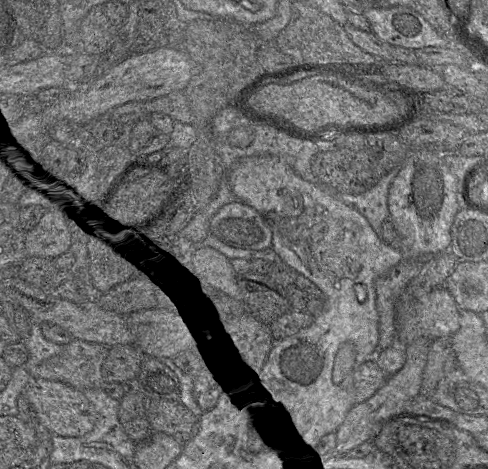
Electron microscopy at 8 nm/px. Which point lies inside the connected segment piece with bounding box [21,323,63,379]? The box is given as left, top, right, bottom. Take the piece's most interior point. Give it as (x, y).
(39, 348)

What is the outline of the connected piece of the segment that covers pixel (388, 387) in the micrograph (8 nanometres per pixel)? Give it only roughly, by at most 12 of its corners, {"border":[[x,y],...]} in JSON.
{"border":[[432,340],[403,345],[405,363],[330,434],[328,453],[367,441],[419,395]]}

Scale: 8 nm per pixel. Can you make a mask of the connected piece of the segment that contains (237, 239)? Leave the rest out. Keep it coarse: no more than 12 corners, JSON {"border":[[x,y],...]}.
{"border":[[235,200],[211,218],[209,235],[244,250],[271,248],[261,214]]}

